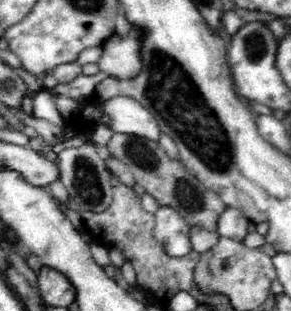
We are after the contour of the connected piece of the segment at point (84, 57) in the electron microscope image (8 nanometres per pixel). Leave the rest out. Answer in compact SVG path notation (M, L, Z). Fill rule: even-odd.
M95 46L95 48L87 48L85 52L81 52L81 56L79 56L79 64L83 66L83 64L89 64L89 62L99 62L99 58L101 58L101 54L103 54L103 46Z

